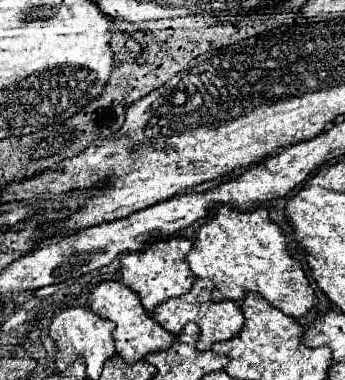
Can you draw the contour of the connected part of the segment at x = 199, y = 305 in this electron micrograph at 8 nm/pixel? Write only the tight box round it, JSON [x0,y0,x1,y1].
[152,278,244,350]

